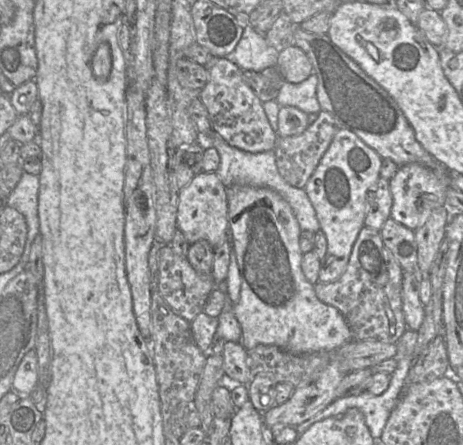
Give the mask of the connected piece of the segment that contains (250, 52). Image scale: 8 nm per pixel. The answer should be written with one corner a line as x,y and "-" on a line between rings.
248,26
243,29
240,41
227,59
233,61
243,71
262,71
277,66
278,52
270,46
265,37

